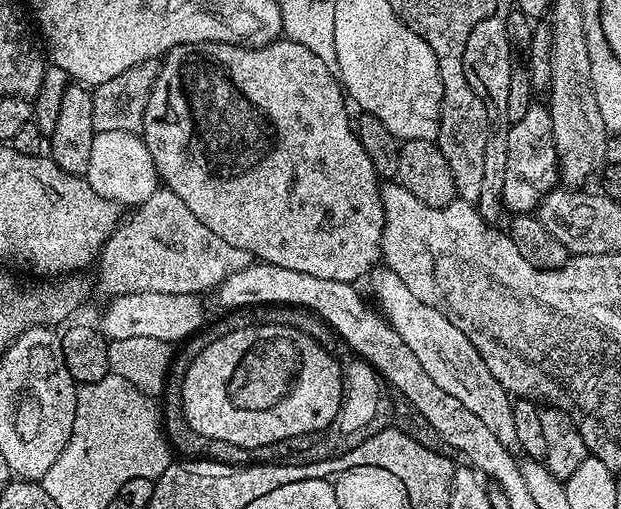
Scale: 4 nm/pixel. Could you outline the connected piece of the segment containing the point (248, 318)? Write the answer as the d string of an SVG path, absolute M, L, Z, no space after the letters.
M261 304L251 308L233 308L227 314L224 314L221 320L216 320L213 324L211 321L211 323L201 328L200 331L196 332L193 336L189 336L187 340L179 345L178 351L172 357L170 375L162 393L162 427L169 445L171 445L181 457L207 458L219 464L239 464L241 466L249 463L249 449L243 448L242 446L234 446L234 442L211 440L202 434L198 434L191 428L186 422L184 407L180 401L180 382L184 379L190 362L194 362L194 358L198 358L198 354L202 350L206 350L206 346L210 346L210 342L218 342L218 338L226 338L226 334L234 334L234 330L242 330L255 324L295 325L297 323L296 316L298 316L297 309L283 304Z

